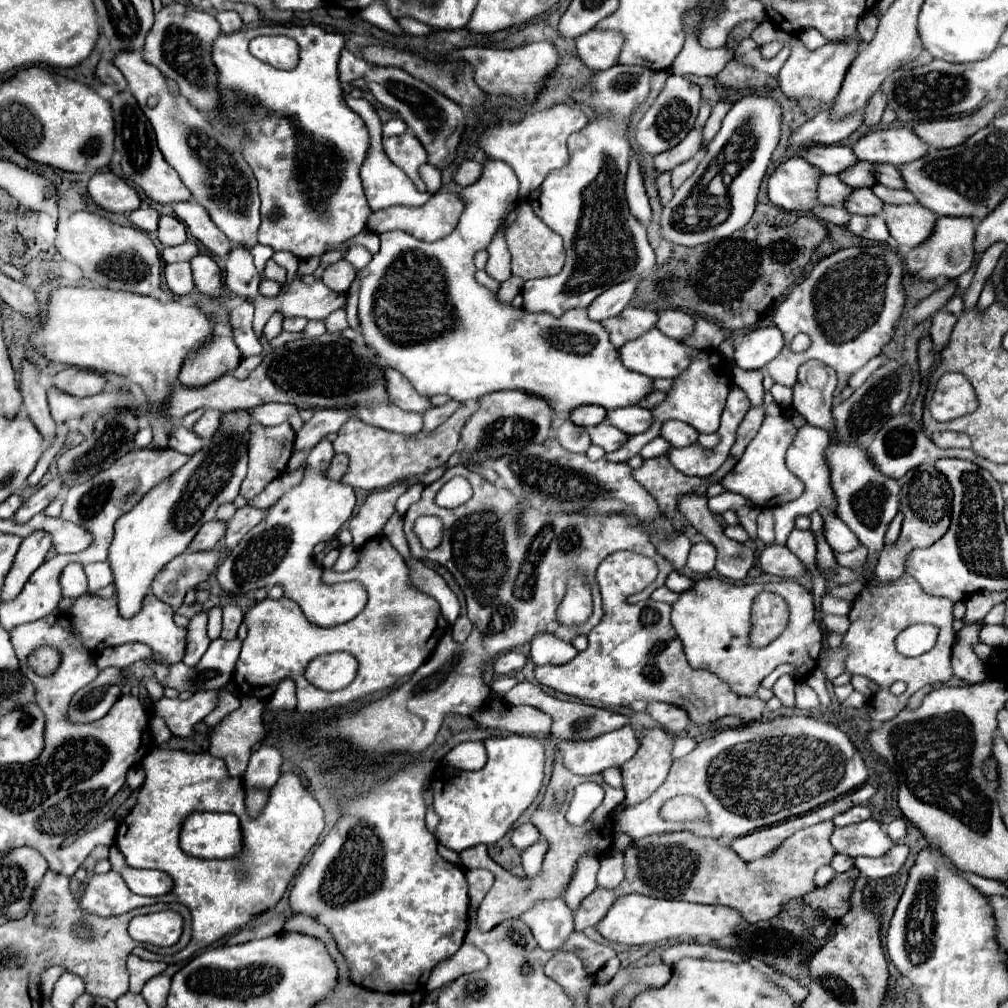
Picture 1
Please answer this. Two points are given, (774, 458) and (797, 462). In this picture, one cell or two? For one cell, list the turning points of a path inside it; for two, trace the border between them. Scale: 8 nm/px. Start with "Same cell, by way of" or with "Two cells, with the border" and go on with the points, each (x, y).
Two cells, with the border (773, 509), (796, 500), (805, 490), (804, 482), (797, 478), (793, 472), (790, 472), (785, 463), (788, 448), (792, 445), (798, 430)

